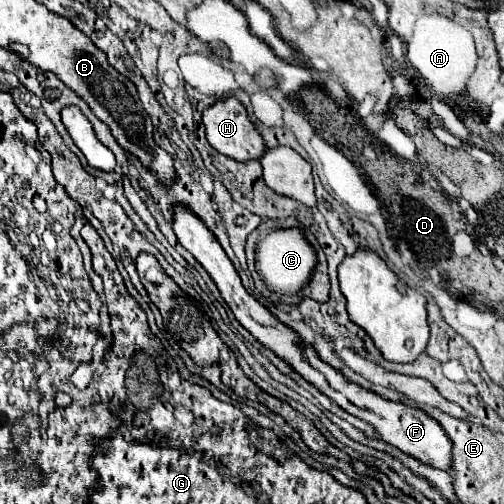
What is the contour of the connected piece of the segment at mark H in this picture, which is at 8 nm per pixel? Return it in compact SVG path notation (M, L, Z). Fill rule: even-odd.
M229 96L225 100L219 100L211 104L209 108L203 110L203 124L205 124L205 134L207 142L221 154L237 160L237 162L247 162L253 158L261 158L263 152L267 150L265 142L261 142L261 134L257 132L255 124L249 120L245 106L235 98Z

